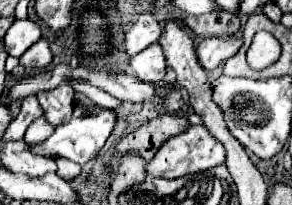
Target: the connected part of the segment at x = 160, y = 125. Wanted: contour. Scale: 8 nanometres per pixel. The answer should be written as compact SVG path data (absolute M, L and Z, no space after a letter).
M162 113L144 123L142 127L138 127L136 131L132 131L128 137L124 137L116 145L116 157L120 157L126 151L140 151L140 155L150 161L154 153L160 149L160 145L164 145L172 133L178 135L188 125L188 119L180 113Z

